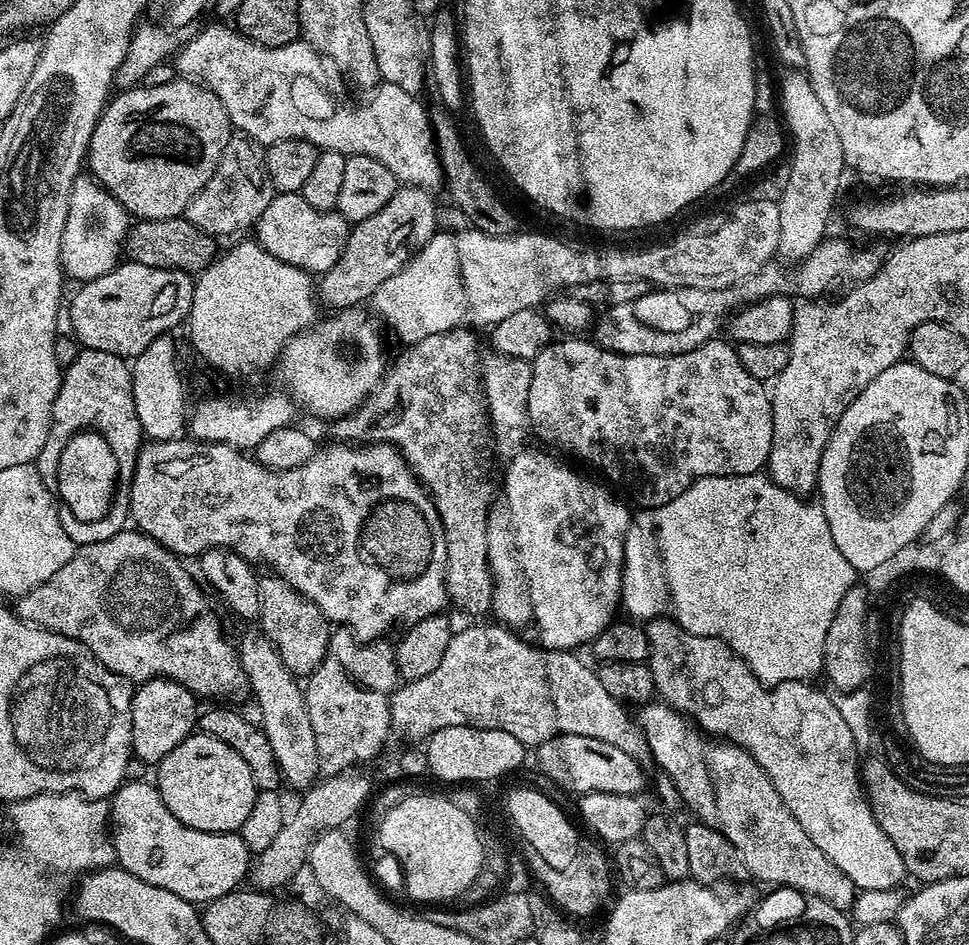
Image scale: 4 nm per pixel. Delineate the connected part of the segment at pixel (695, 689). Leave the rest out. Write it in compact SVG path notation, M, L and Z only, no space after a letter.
M657 618L647 621L646 627L650 638L648 660L659 699L684 713L701 732L727 740L750 753L758 766L766 770L770 782L774 782L774 790L778 790L790 814L794 814L802 830L810 834L810 842L850 878L856 890L897 887L901 883L899 880L906 876L904 863L898 850L894 850L894 842L882 834L882 826L878 826L870 810L860 778L858 756L856 760L858 741L850 726L846 726L846 718L838 714L836 700L815 688L815 683L802 680L766 687L724 640L687 632L675 620Z

